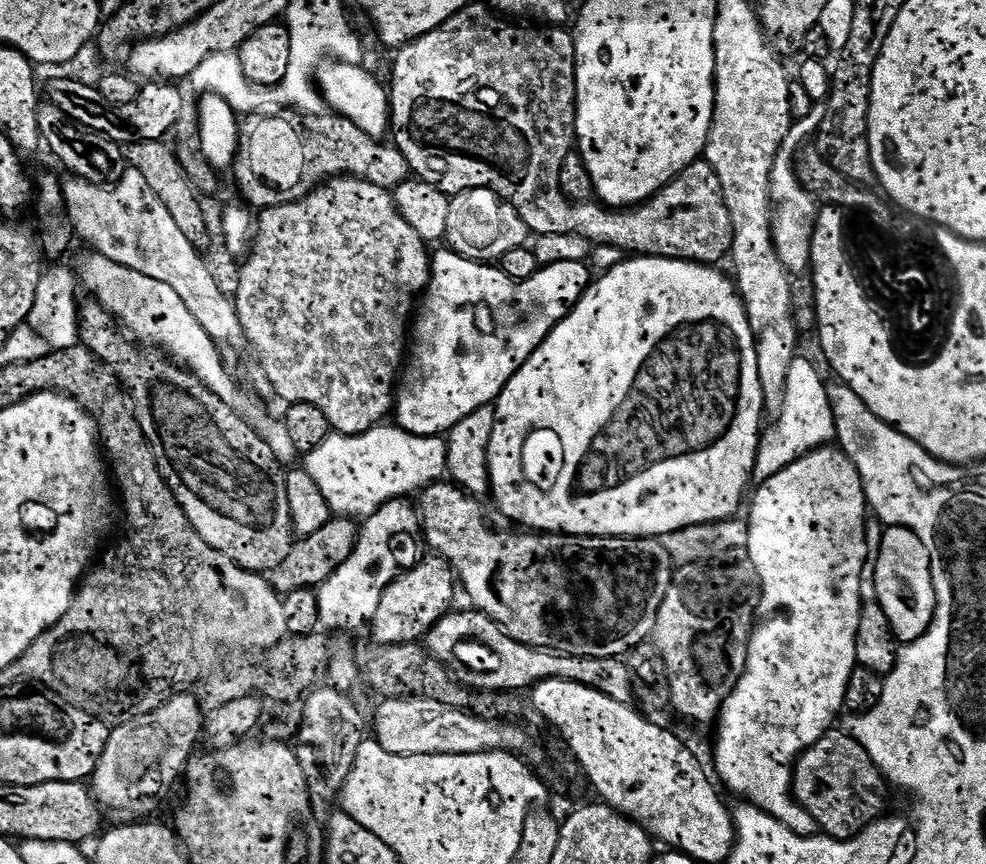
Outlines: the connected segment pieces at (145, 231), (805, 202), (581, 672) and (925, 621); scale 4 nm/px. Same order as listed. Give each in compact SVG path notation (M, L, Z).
M128 168L122 179L111 186L75 178L65 179L63 185L69 221L75 235L92 247L89 249L130 270L138 270L138 274L146 274L146 278L154 278L154 282L166 282L186 302L186 310L198 318L198 326L217 344L236 348L245 343L233 297L220 289L207 262L200 257L203 255L178 230L174 218L170 218L170 210L158 202L154 190L150 190L138 170Z
M816 106L806 118L795 121L791 130L786 134L784 144L780 147L780 152L776 155L776 161L772 167L772 182L770 185L772 235L770 239L776 248L776 257L782 262L782 266L789 274L807 273L809 271L812 262L814 230L821 210L821 205L816 197L808 192L808 189L800 180L797 165L795 163L792 165L792 159L795 158L796 151L808 139L811 141L819 133L823 117L823 107Z
M467 611L449 612L428 631L426 637L426 647L437 660L452 662L456 656L454 675L461 684L481 692L516 694L519 688L531 690L543 680L566 680L598 690L598 694L606 694L606 698L614 698L614 702L633 703L632 669L623 659L615 656L586 658L549 648L535 648L506 634L506 630L502 630L502 626L495 624L485 612Z
M899 526L889 527L885 532L888 533L880 540L880 553L874 556L875 599L882 610L886 610L886 618L890 618L897 640L901 645L906 645L922 638L936 616L937 577L932 576L932 556L928 553L929 545L921 533Z

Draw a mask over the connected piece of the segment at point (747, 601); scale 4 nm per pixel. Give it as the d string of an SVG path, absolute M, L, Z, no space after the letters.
M747 547L675 569L670 590L664 596L662 606L656 610L651 634L660 652L660 660L666 662L666 674L670 678L671 711L696 724L711 725L719 717L726 698L730 698L746 670L748 644L752 640L752 629L758 623L761 595L760 574L748 556Z

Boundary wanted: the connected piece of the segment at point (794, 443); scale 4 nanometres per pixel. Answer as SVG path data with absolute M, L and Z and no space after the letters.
M798 358L790 366L790 378L786 378L786 394L782 402L782 414L771 421L772 428L765 427L760 438L758 468L765 477L786 470L806 454L831 445L836 440L836 423L830 410L828 384L820 372L804 358Z

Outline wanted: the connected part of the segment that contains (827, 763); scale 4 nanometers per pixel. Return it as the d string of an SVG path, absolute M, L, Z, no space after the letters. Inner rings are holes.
M829 730L817 744L810 746L794 765L792 790L796 803L801 804L816 819L819 831L834 840L852 840L875 820L881 819L889 811L888 792L890 785L884 779L878 765L866 754L866 750L847 731Z

